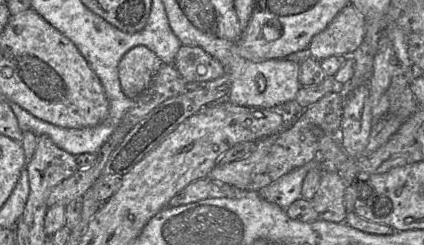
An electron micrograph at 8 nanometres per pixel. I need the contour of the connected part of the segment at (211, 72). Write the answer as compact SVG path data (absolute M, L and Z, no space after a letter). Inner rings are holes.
M181 45L174 67L186 83L202 82L223 76L223 65L197 46Z

